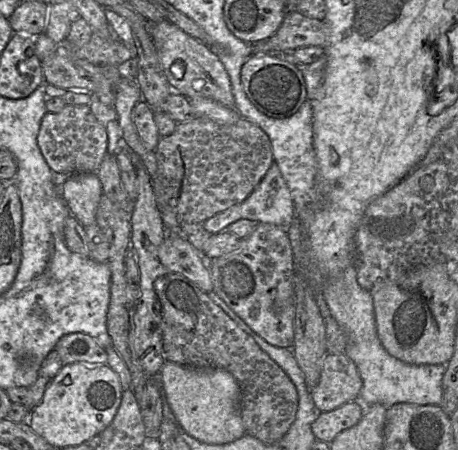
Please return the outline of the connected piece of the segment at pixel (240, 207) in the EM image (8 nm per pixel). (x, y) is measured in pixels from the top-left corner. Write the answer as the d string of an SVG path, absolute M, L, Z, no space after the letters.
M273 162L260 183L253 192L241 203L220 212L207 219L203 226L210 234L217 234L223 229L240 219L252 220L256 223L269 223L286 229L294 222L295 208L290 190L283 179L278 165Z

